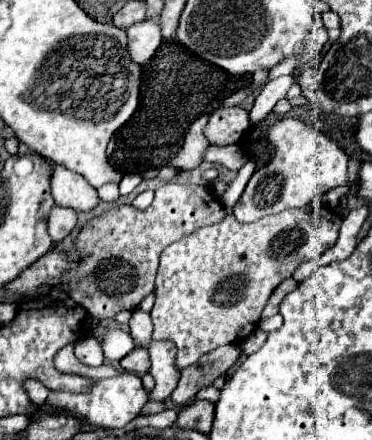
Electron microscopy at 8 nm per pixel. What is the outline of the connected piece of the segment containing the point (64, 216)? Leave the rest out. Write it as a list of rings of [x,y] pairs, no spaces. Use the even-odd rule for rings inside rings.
[[[53,205],[51,207],[51,213],[49,213],[49,223],[47,223],[47,229],[49,229],[49,235],[51,239],[57,243],[57,241],[63,241],[73,229],[77,227],[77,213],[75,209],[71,207],[63,207],[63,205]]]

